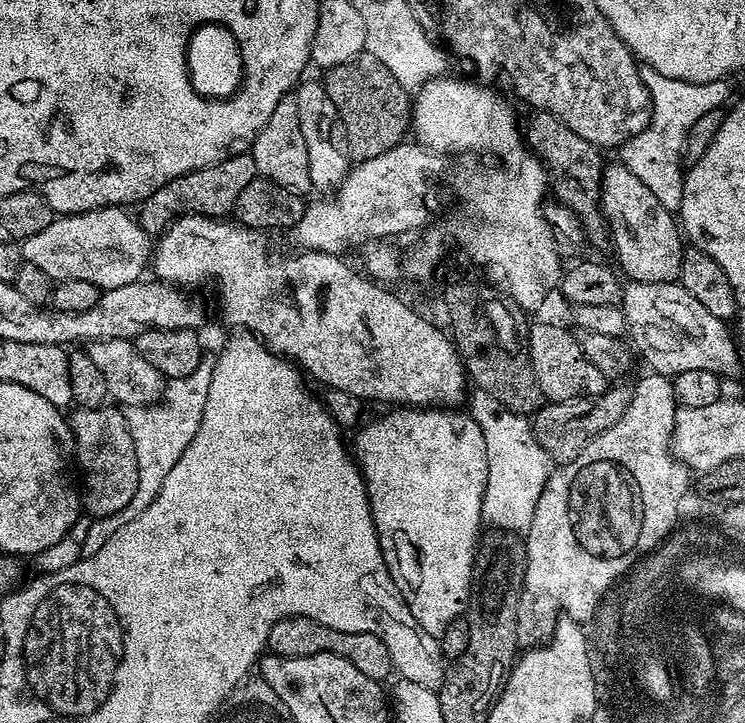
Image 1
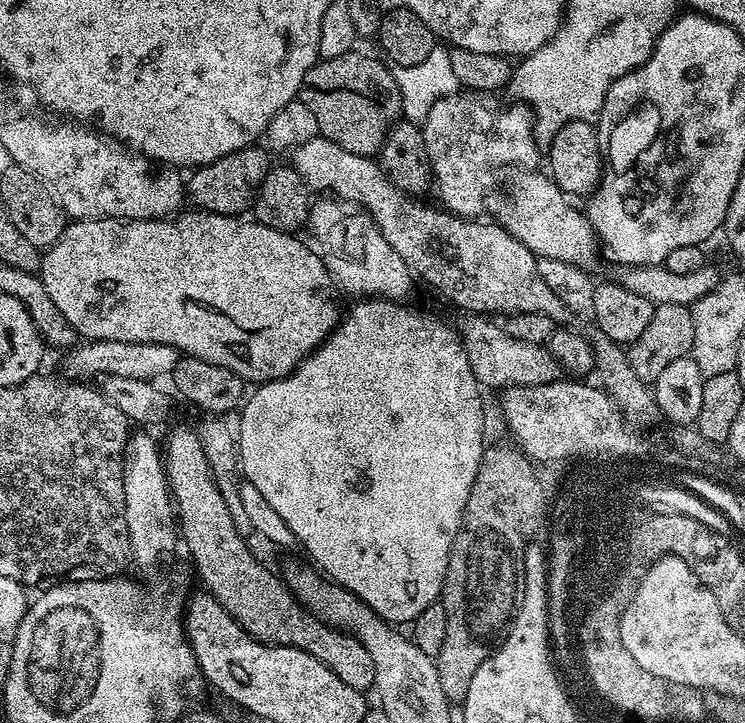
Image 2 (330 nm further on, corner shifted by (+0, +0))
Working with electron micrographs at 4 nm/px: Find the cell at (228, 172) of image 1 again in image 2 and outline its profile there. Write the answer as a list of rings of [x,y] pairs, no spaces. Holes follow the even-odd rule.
[[[260,146],[243,148],[209,164],[199,165],[193,171],[196,173],[192,177],[189,175],[186,180],[187,203],[201,212],[243,217],[247,213],[244,211],[247,208],[249,211],[255,205],[256,195],[270,167],[269,153],[261,148]]]

